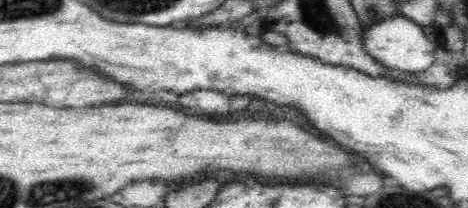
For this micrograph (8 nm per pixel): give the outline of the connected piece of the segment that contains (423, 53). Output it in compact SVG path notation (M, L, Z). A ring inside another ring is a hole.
M406 16L389 17L369 25L369 28L363 31L362 39L366 51L376 61L392 69L418 73L428 69L435 60L436 45L429 41L421 25L414 23Z

